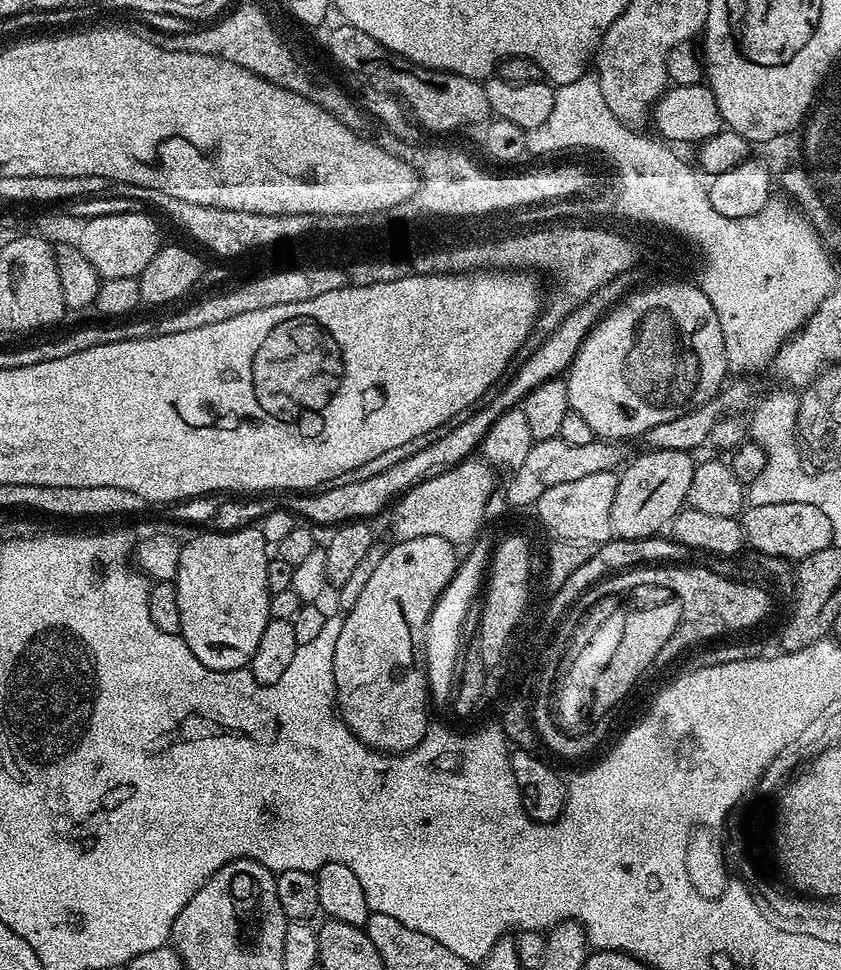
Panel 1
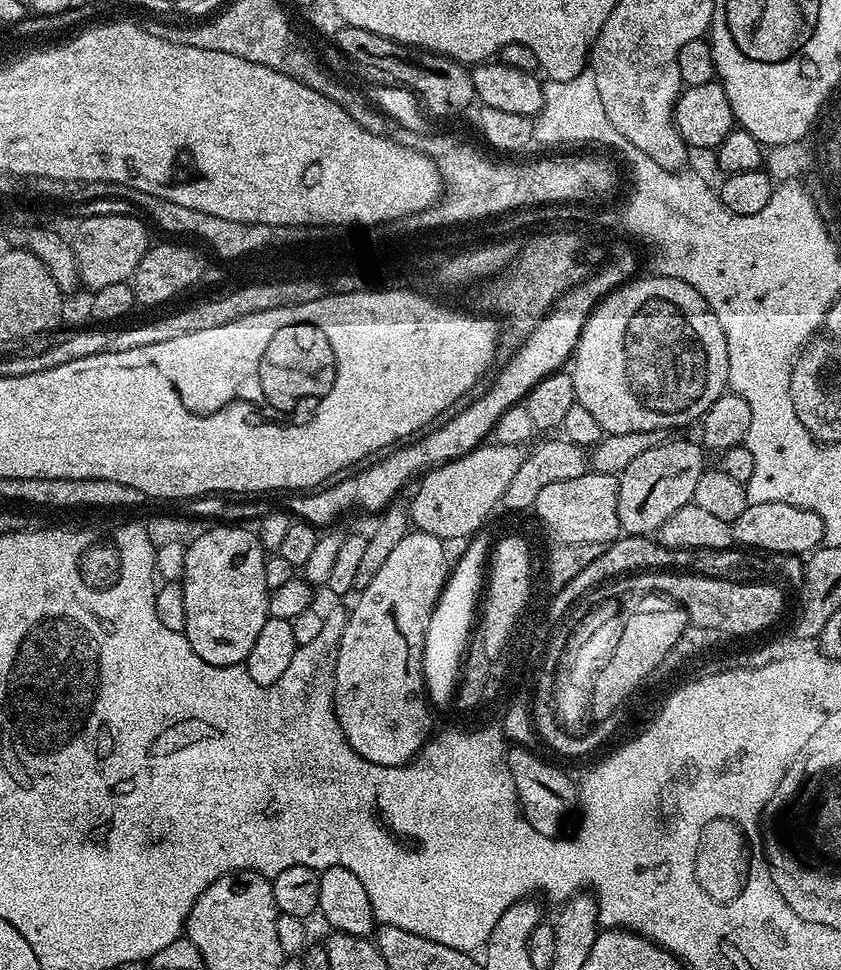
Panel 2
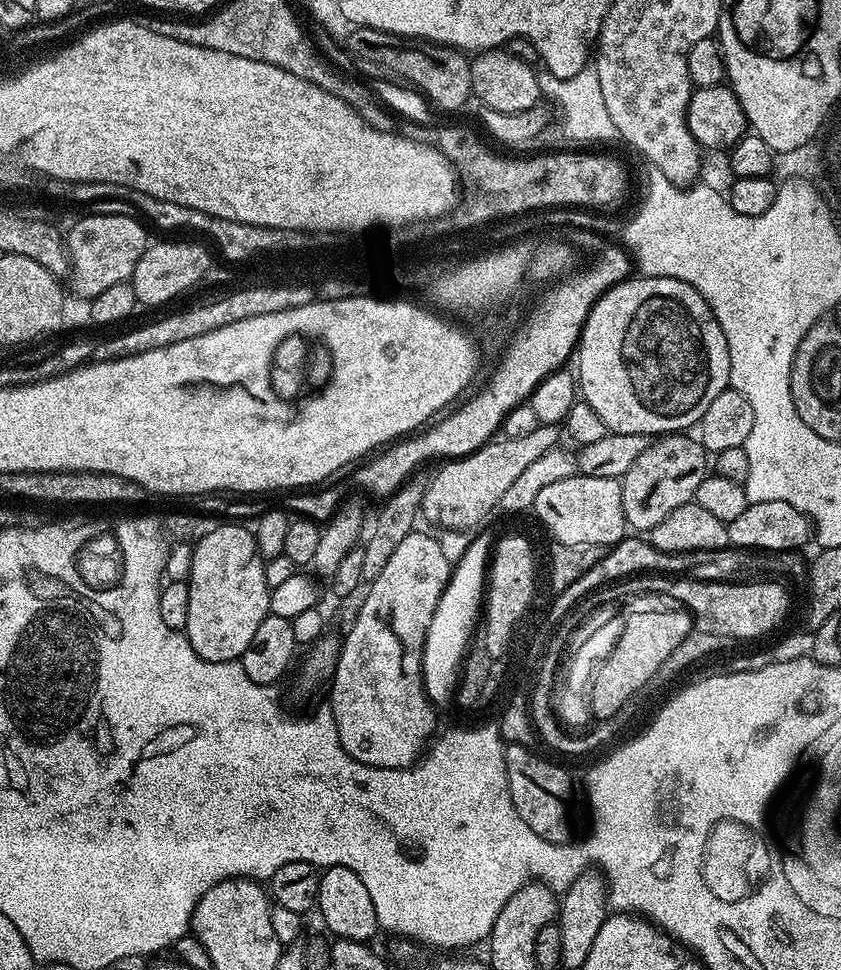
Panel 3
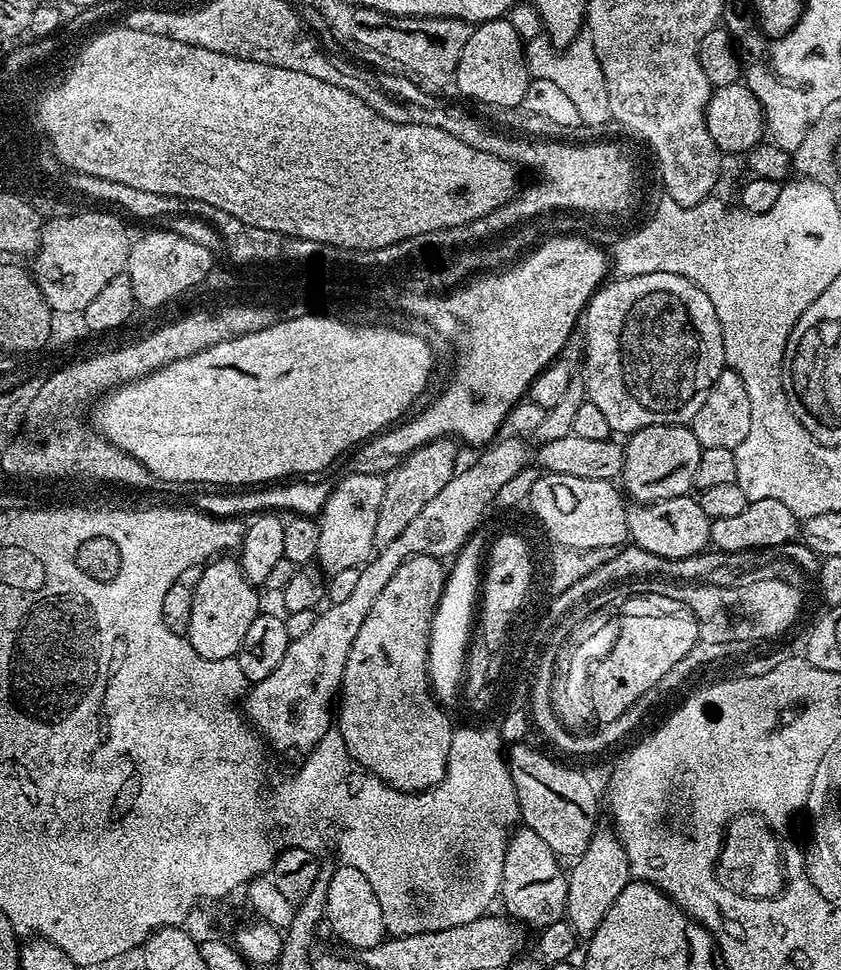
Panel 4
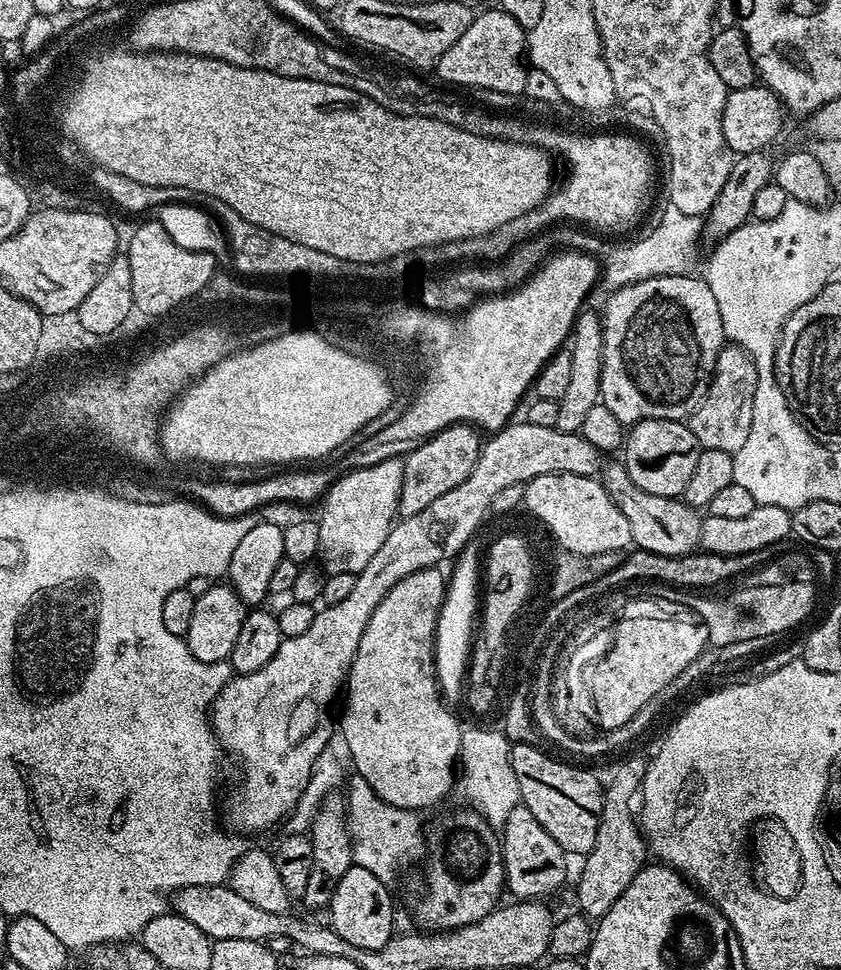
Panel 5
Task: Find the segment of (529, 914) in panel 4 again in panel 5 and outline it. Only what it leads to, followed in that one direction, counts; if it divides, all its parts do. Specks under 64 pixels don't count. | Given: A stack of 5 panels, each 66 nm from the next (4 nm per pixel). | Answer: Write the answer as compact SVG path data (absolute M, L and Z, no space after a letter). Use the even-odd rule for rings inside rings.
M517 806L510 810L506 822L502 825L502 851L504 853L504 874L506 888L513 892L517 901L538 900L543 901L544 896L556 892L564 884L564 875L568 868L564 865L566 854L546 830L530 814L530 810L523 806Z

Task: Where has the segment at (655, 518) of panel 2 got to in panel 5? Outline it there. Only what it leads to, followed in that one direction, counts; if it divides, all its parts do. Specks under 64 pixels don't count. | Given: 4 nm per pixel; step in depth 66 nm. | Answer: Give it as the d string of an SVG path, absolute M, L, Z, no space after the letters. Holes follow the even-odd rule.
M642 420L631 425L624 437L622 463L630 482L646 494L679 497L684 491L694 466L698 466L700 443L694 438L691 427L681 420Z

